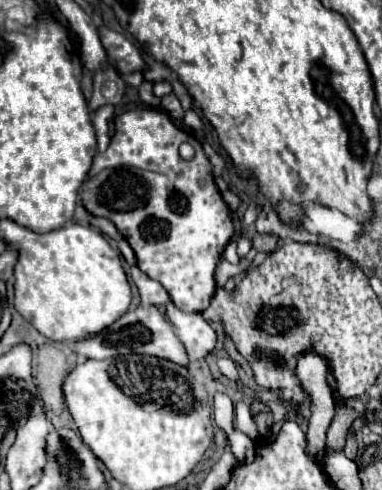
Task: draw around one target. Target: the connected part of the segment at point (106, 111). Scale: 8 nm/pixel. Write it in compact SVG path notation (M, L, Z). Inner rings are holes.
M101 106L93 116L93 128L97 134L97 148L99 152L105 152L109 146L109 118L113 116L113 106Z

